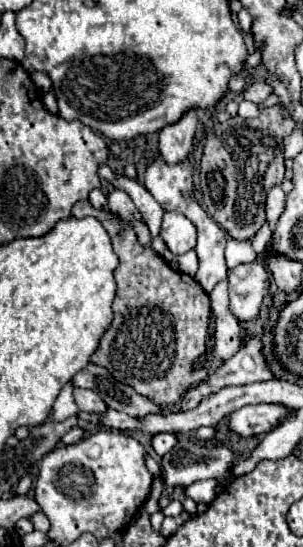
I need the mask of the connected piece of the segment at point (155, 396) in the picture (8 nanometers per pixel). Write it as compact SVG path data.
M87 200L77 202L71 214L77 218L99 218L111 234L115 254L119 256L119 266L115 270L115 318L91 356L91 362L107 368L115 380L131 386L151 402L159 406L175 406L191 386L197 386L207 378L203 356L207 350L211 316L209 296L193 280L189 284L187 276L175 274L153 248L143 248L137 242L131 224L119 216L95 210Z

